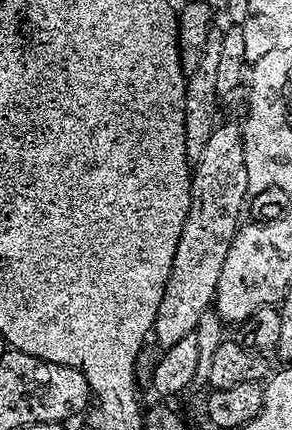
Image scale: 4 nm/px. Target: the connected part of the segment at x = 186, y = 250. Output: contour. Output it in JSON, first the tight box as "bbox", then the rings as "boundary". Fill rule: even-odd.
{"bbox":[153,121,247,348],"boundary":[[[220,121],[215,127],[213,136],[209,136],[209,141],[205,143],[205,152],[201,152],[201,160],[193,166],[189,216],[185,216],[185,228],[181,228],[181,240],[177,240],[173,268],[169,272],[169,280],[165,284],[165,296],[161,296],[161,308],[157,308],[153,327],[153,342],[155,338],[159,348],[172,346],[177,344],[177,340],[185,340],[185,336],[194,334],[197,320],[201,320],[201,316],[214,303],[217,280],[221,280],[221,264],[225,264],[225,252],[229,252],[229,244],[241,225],[239,213],[242,210],[244,213],[247,197],[243,127],[238,121]]]}

